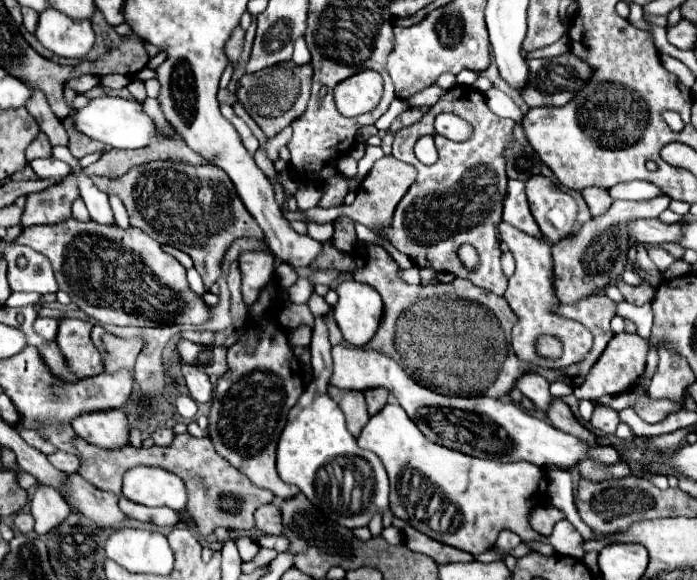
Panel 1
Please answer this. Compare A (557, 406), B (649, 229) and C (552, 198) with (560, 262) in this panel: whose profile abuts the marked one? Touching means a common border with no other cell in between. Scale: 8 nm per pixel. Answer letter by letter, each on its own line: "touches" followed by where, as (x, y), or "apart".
A: apart
B: touches (626, 228)
C: touches (559, 241)

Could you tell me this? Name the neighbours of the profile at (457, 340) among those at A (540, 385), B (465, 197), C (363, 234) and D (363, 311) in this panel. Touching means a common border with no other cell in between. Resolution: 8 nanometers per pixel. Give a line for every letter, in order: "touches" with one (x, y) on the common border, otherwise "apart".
A: touches (522, 374)
B: touches (480, 286)
C: touches (367, 242)
D: touches (382, 306)

